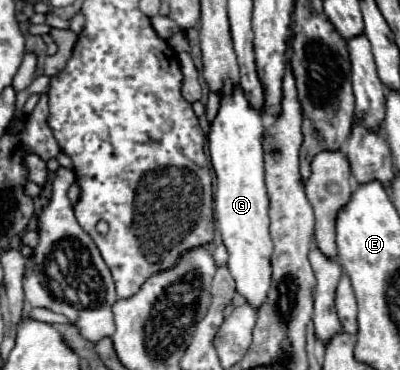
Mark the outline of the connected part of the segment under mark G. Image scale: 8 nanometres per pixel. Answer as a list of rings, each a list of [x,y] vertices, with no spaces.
[[[233,85],[231,93],[219,99],[219,111],[209,129],[209,153],[217,175],[215,189],[215,221],[223,243],[229,251],[229,271],[241,293],[253,307],[259,307],[271,285],[271,253],[269,237],[269,193],[265,187],[263,167],[263,123],[259,111],[249,103],[241,85]]]

